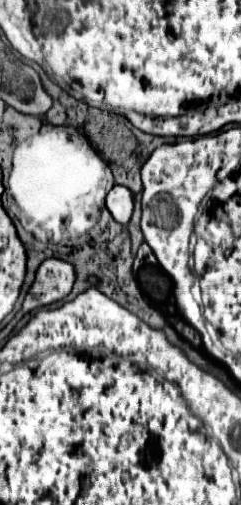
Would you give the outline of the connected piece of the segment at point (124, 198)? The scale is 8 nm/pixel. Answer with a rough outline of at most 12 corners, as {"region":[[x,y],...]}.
{"region":[[123,185],[107,193],[107,209],[127,225],[133,213],[133,193]]}

